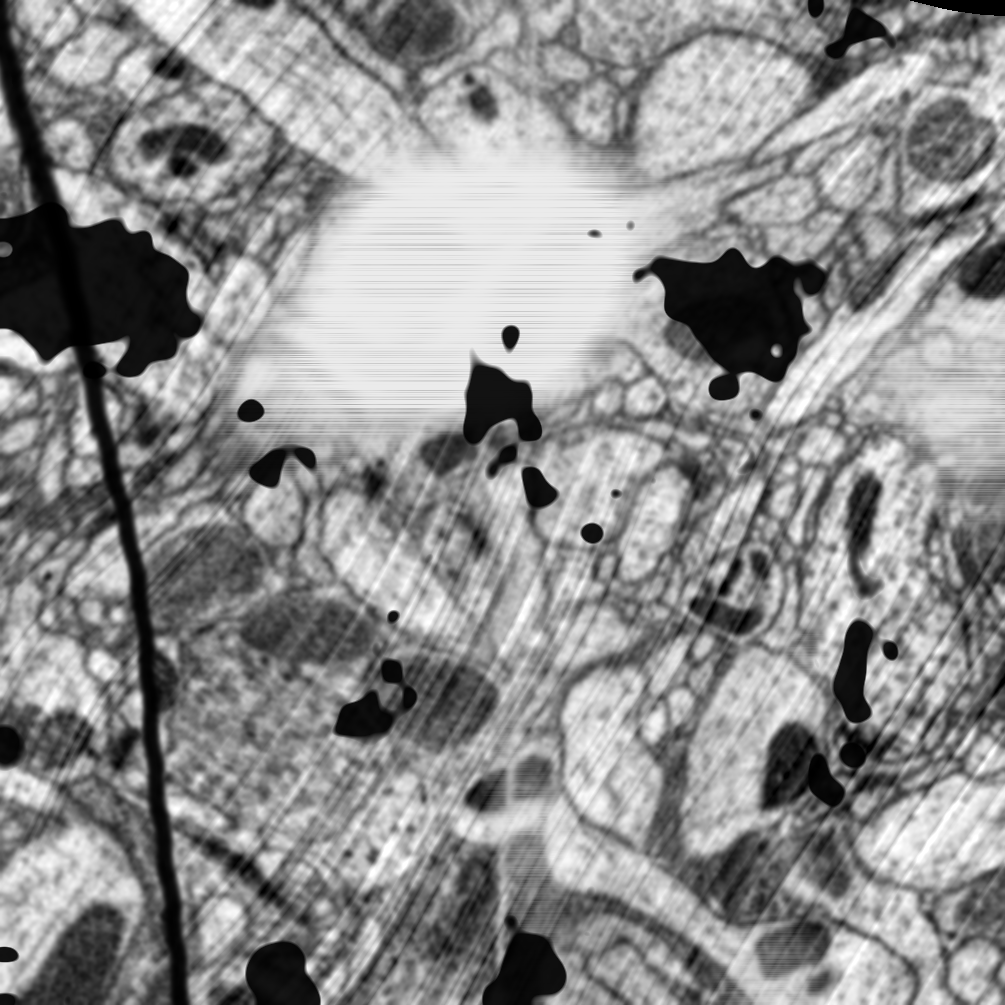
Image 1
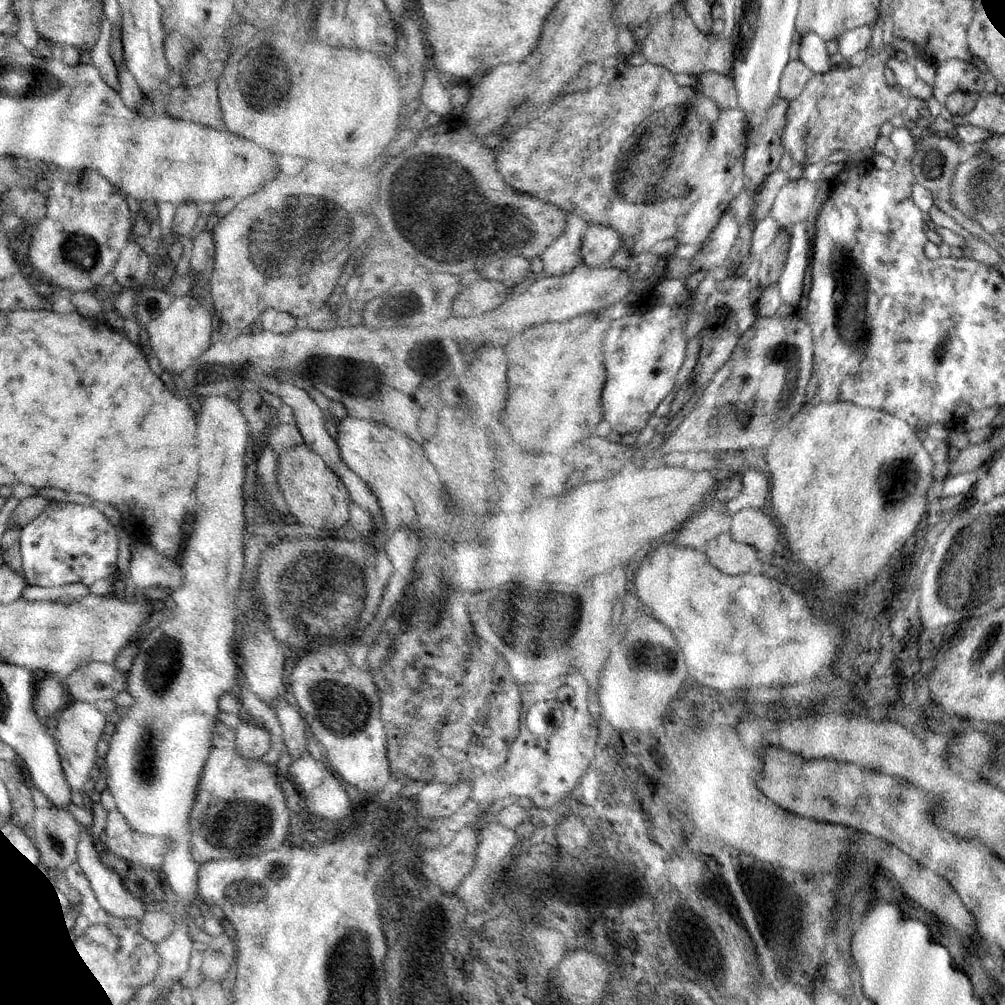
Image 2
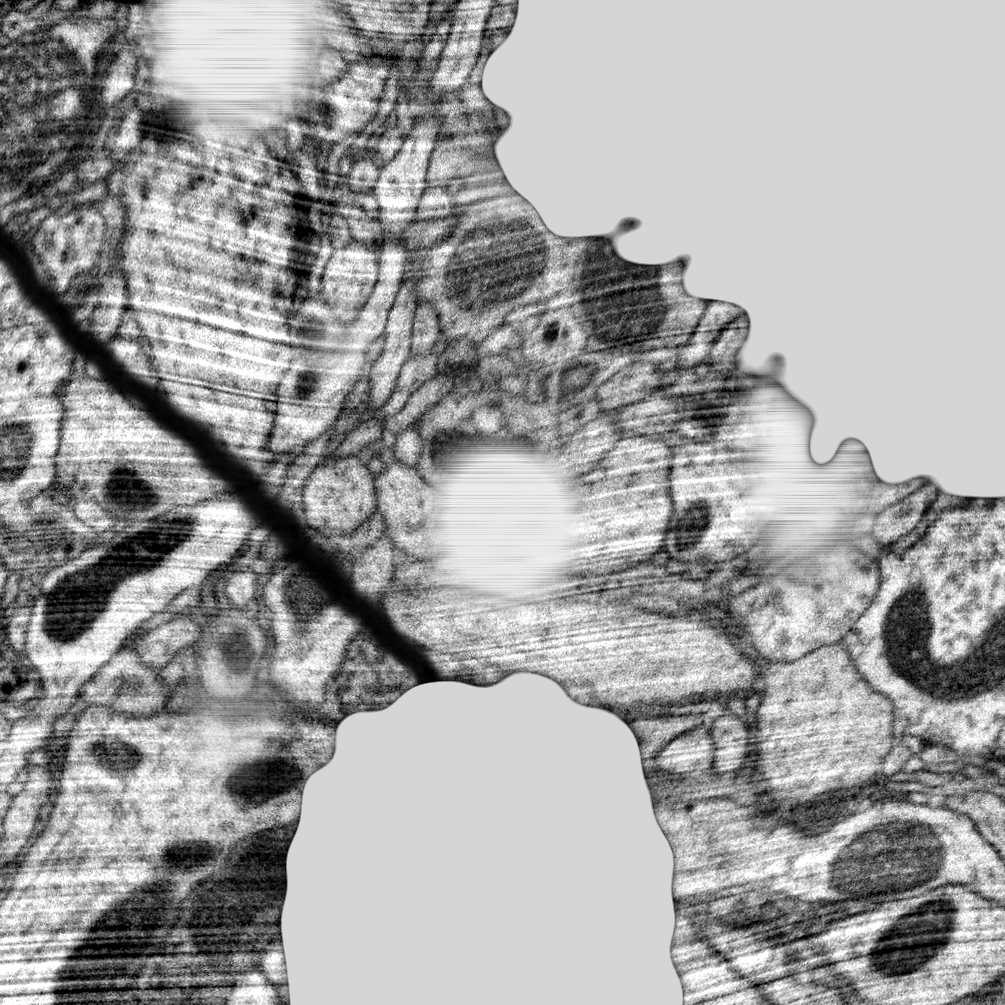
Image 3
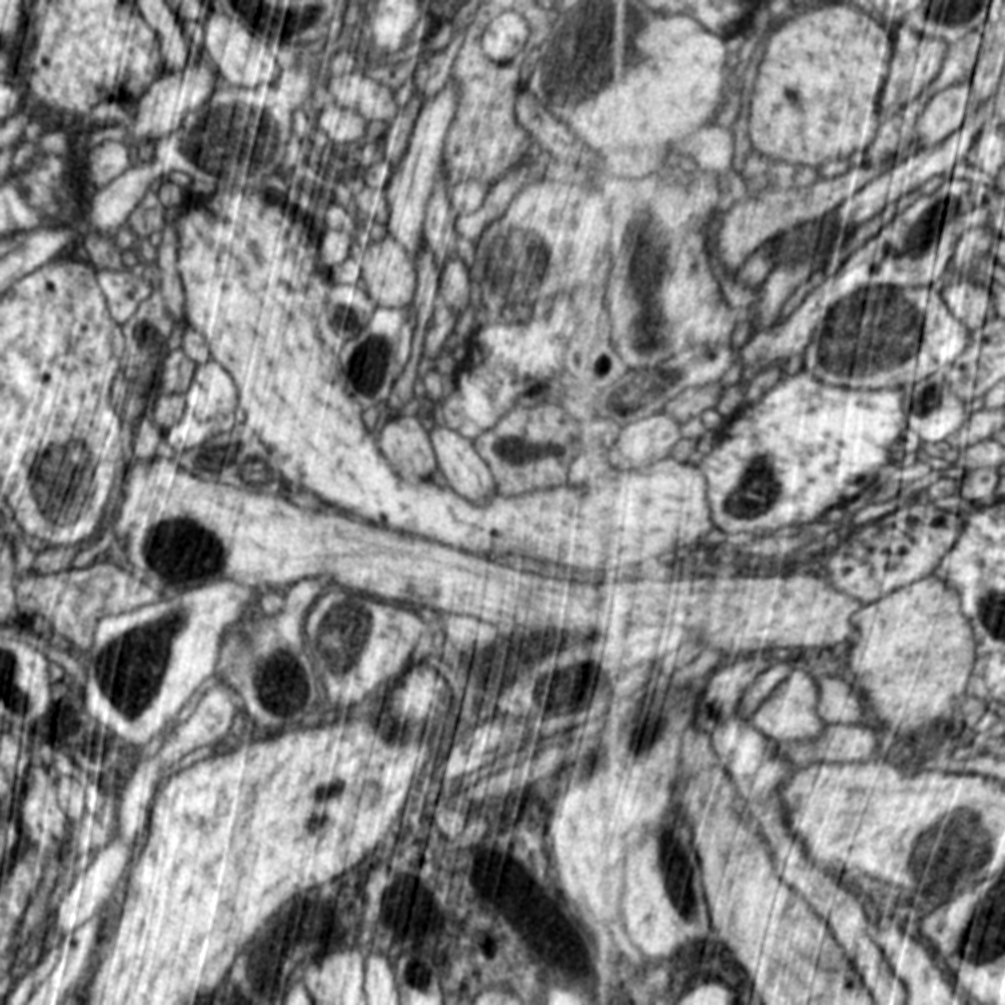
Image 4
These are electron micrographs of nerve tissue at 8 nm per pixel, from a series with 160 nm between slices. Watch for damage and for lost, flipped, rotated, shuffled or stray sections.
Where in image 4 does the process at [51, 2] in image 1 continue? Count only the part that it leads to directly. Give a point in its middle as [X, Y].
[240, 58]

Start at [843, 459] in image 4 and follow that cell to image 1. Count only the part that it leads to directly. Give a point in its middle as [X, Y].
[665, 497]

